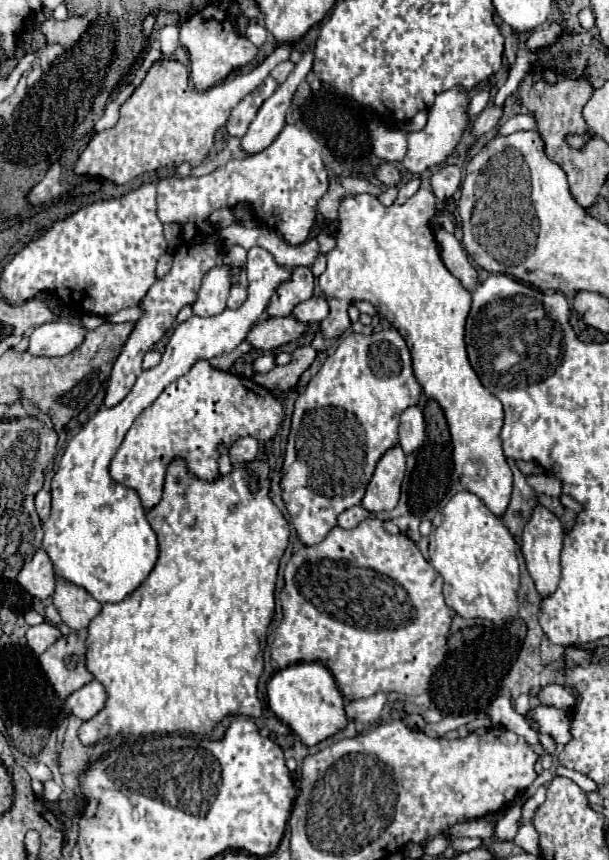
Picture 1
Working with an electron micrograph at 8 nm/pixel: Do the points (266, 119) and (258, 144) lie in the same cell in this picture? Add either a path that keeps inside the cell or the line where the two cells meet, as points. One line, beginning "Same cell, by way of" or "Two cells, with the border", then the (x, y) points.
Same cell, by way of (261, 140)

